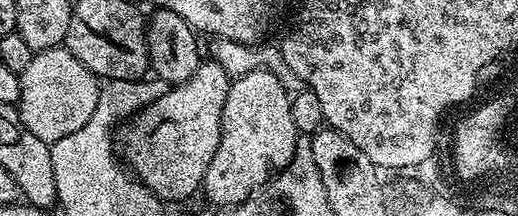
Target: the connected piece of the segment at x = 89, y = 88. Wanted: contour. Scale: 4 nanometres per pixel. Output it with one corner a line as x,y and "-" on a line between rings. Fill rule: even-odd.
65,47
53,49
40,49
34,59
25,67
25,71
19,74
21,83
21,95
19,96
19,118
37,139
52,143
70,135
73,131
80,130
90,120
93,111
96,110
100,78
89,72
79,59
73,59
73,55

